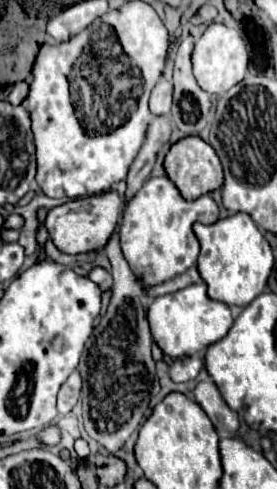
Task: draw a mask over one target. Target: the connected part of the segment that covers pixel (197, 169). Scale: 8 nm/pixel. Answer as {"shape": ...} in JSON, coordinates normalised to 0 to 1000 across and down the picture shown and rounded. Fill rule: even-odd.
{"shape":[[[679,278],[679,282],[657,282],[635,294],[621,294],[614,311],[599,315],[592,344],[599,344],[606,364],[635,376],[635,384],[650,389],[650,397],[671,409],[708,409],[751,393],[801,384],[801,376],[809,376],[809,352],[801,352],[794,323],[787,323],[780,307],[751,290],[736,290],[722,278]]]}

